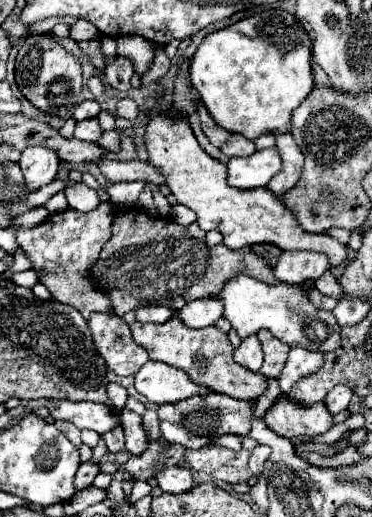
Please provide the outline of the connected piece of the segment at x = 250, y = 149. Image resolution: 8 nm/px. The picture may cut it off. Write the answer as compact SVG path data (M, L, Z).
M231 134L231 138L221 146L221 152L227 158L237 158L237 156L251 156L255 152L255 144L241 134Z

